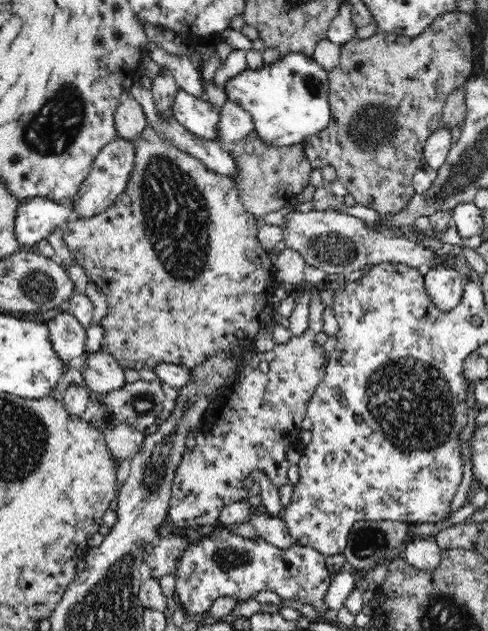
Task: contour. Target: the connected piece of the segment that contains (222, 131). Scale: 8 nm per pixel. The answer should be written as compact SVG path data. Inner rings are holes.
M227 100L222 106L218 115L218 125L216 125L216 142L222 145L238 143L245 135L254 130L252 116Z

